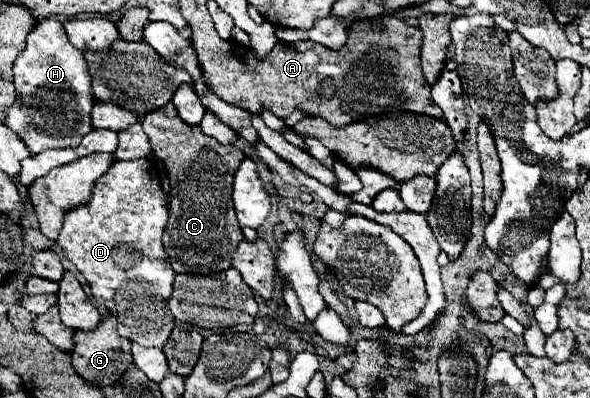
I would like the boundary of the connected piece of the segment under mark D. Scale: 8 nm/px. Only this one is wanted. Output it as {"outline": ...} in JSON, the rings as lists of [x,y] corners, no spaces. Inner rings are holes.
{"outline":[[[116,160],[106,174],[96,180],[92,198],[86,206],[74,208],[64,218],[64,228],[56,240],[64,256],[84,274],[94,300],[106,306],[118,320],[118,334],[130,342],[138,342],[146,348],[162,348],[168,334],[174,328],[174,318],[168,310],[168,298],[172,294],[172,282],[176,272],[168,264],[168,256],[162,246],[164,226],[168,222],[168,208],[160,192],[160,170],[154,160]]]}

